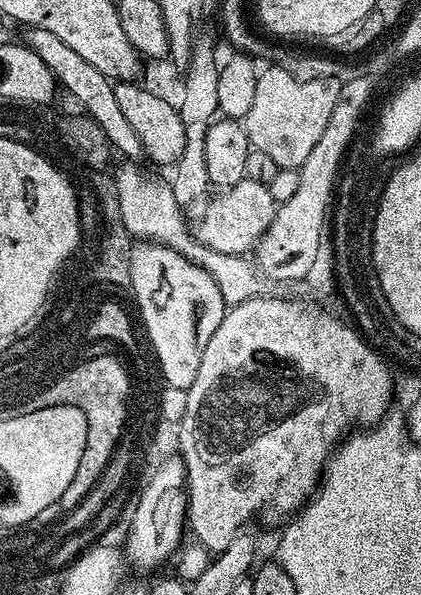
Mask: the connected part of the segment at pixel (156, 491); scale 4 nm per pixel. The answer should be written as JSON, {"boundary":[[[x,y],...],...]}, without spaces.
{"boundary":[[[169,455],[160,463],[161,466],[149,477],[137,506],[133,509],[133,518],[129,521],[129,534],[125,537],[125,549],[129,552],[130,559],[139,565],[159,565],[167,557],[180,550],[183,544],[183,536],[187,529],[187,494],[185,488],[185,464],[180,455]]]}

